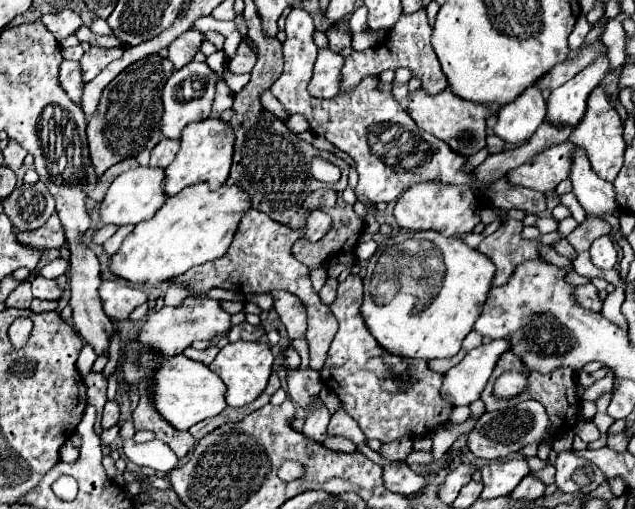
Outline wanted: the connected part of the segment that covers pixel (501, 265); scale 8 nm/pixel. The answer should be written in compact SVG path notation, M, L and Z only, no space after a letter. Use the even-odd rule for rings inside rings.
M503 221L503 225L489 237L479 243L479 251L493 259L497 273L493 285L505 285L513 269L525 259L533 259L539 255L537 241L521 237L523 223L521 221Z

